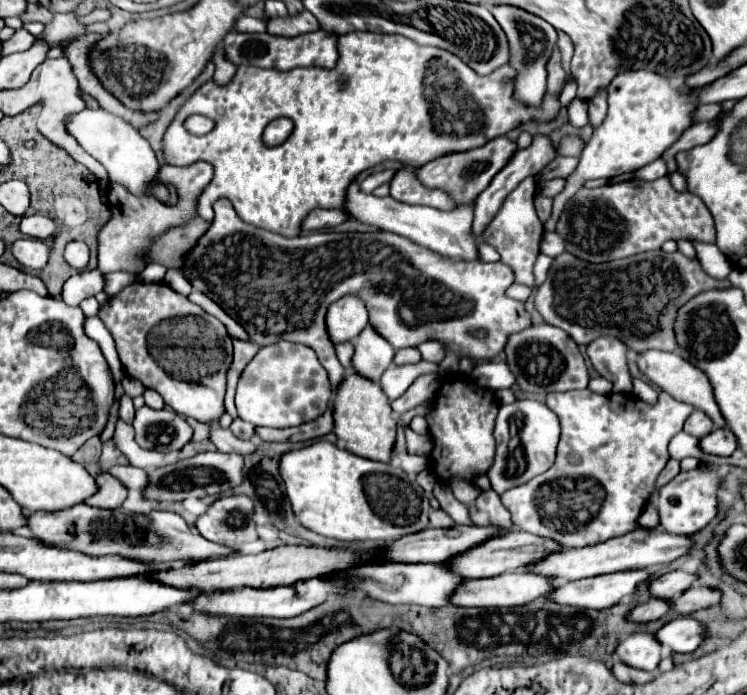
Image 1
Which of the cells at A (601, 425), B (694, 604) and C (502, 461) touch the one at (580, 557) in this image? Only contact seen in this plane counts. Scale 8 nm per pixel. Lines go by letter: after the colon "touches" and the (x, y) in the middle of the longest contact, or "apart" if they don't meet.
A: touches (600, 542)
B: apart
C: apart

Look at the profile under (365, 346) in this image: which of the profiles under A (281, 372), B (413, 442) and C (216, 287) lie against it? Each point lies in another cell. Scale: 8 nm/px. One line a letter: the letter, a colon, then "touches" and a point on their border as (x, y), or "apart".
A: apart
B: apart
C: touches (382, 336)

